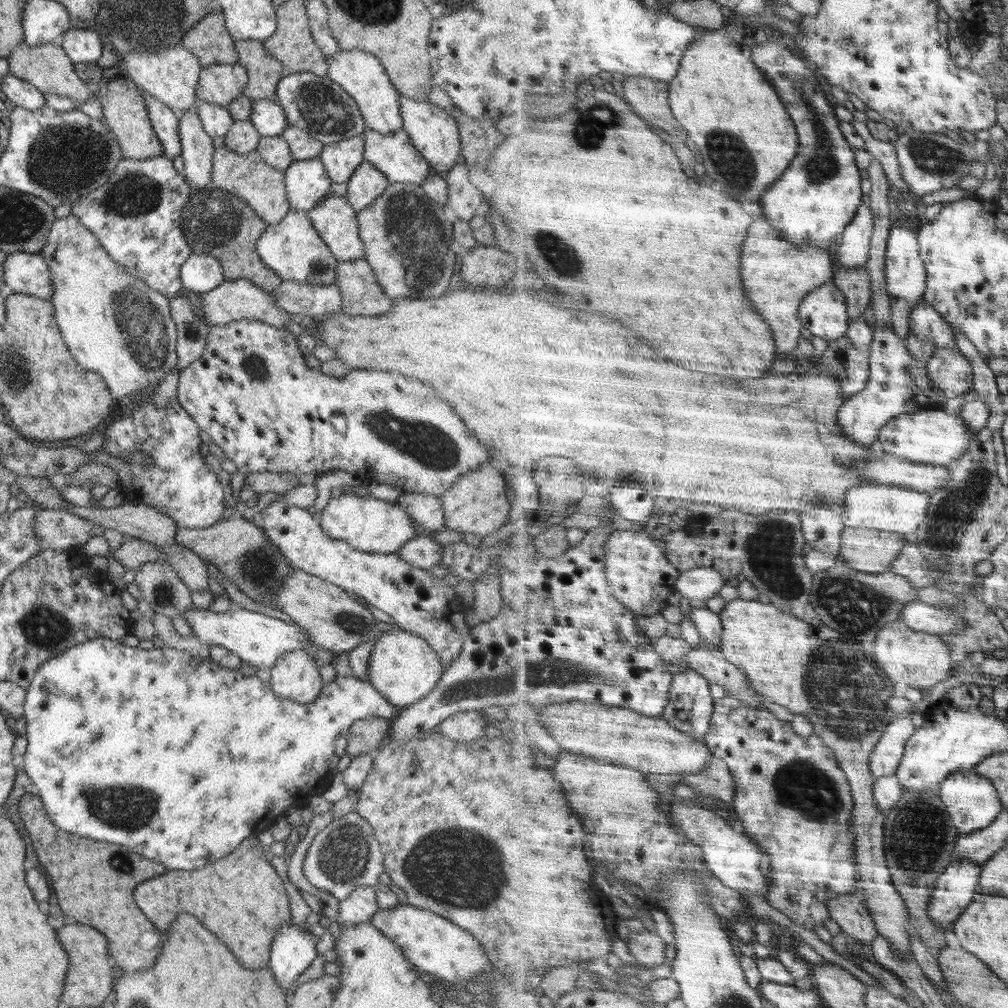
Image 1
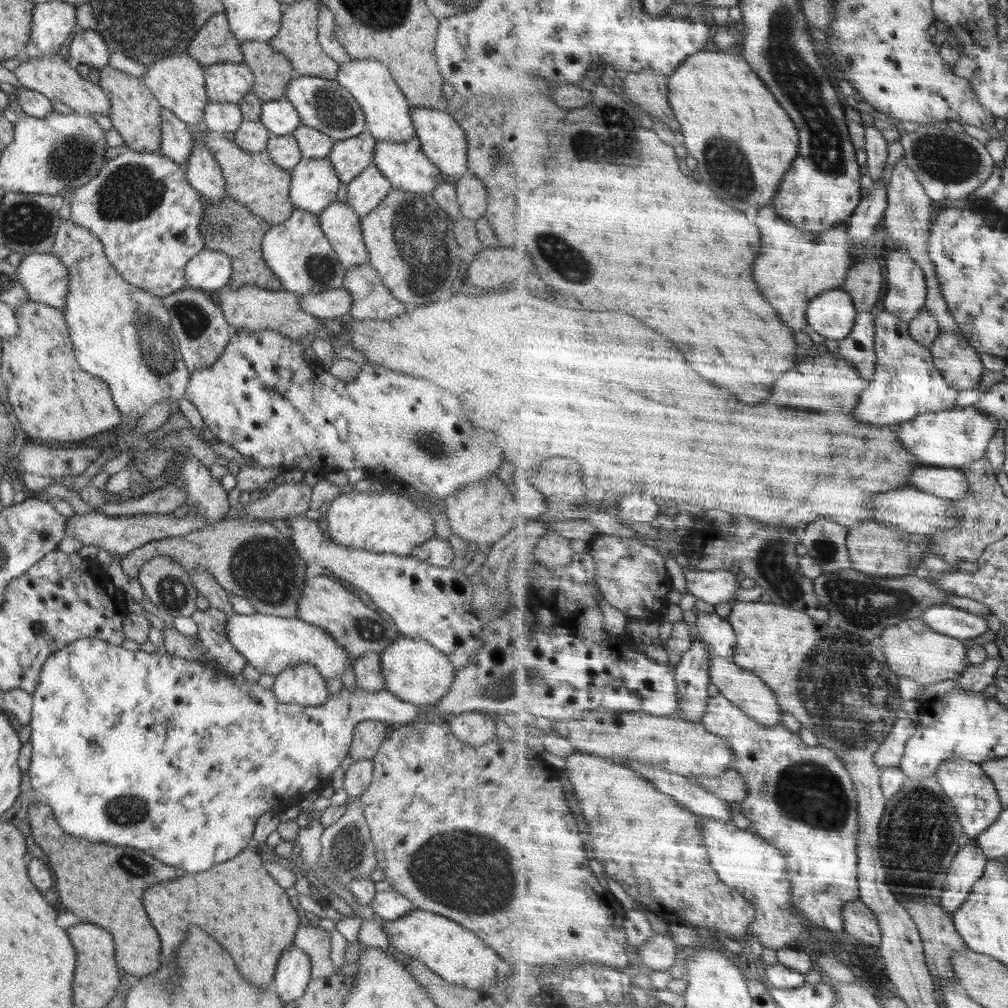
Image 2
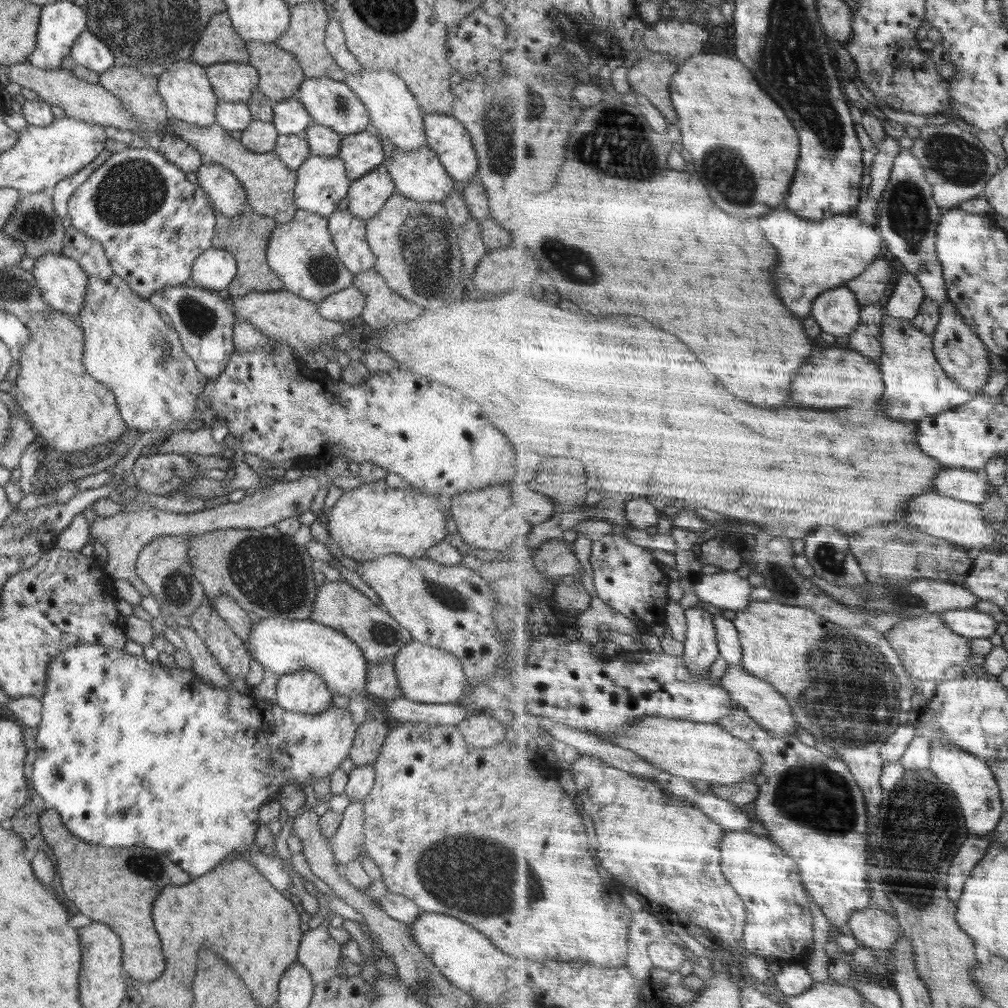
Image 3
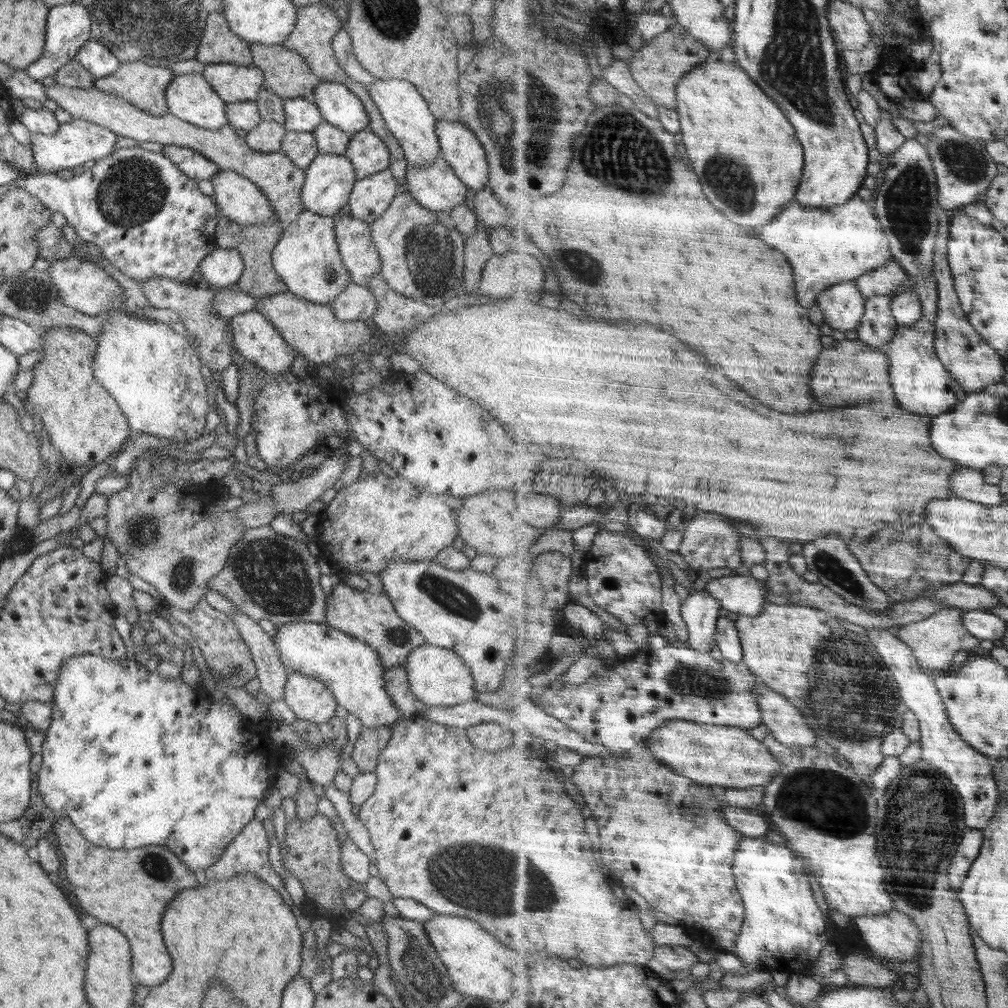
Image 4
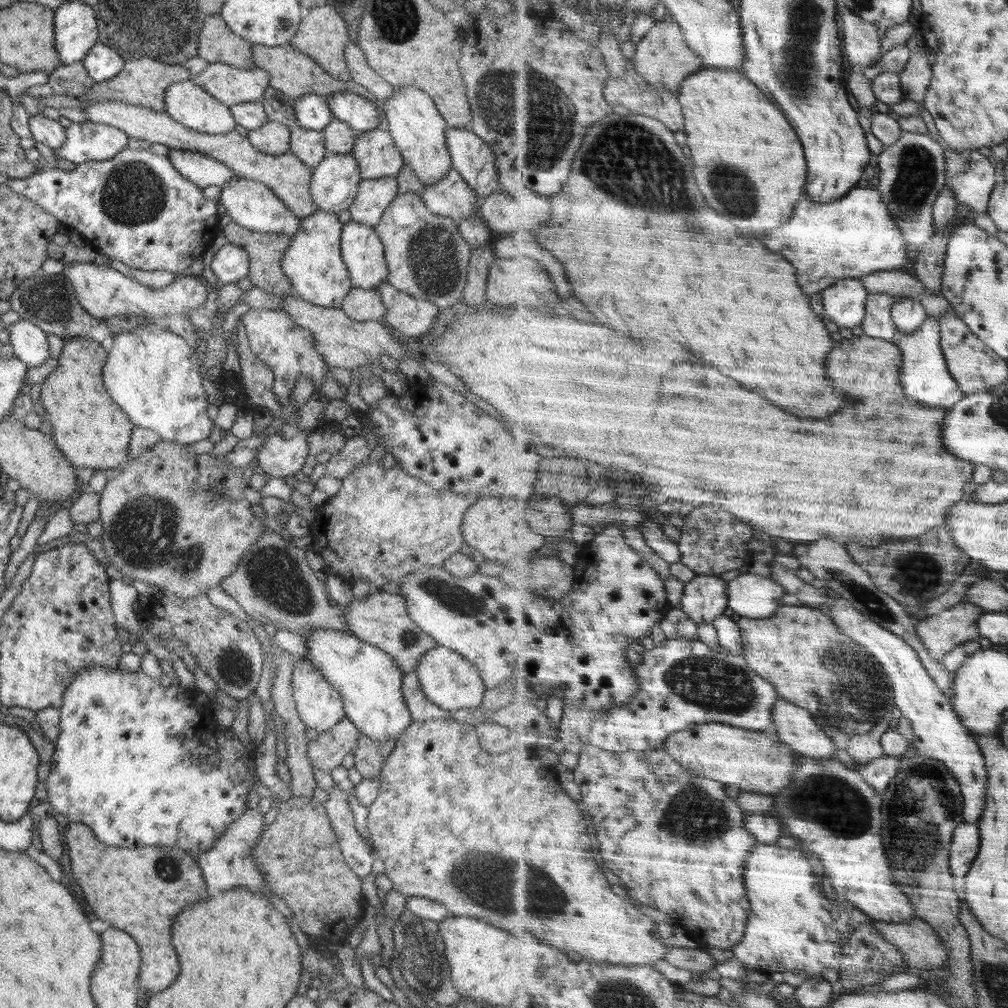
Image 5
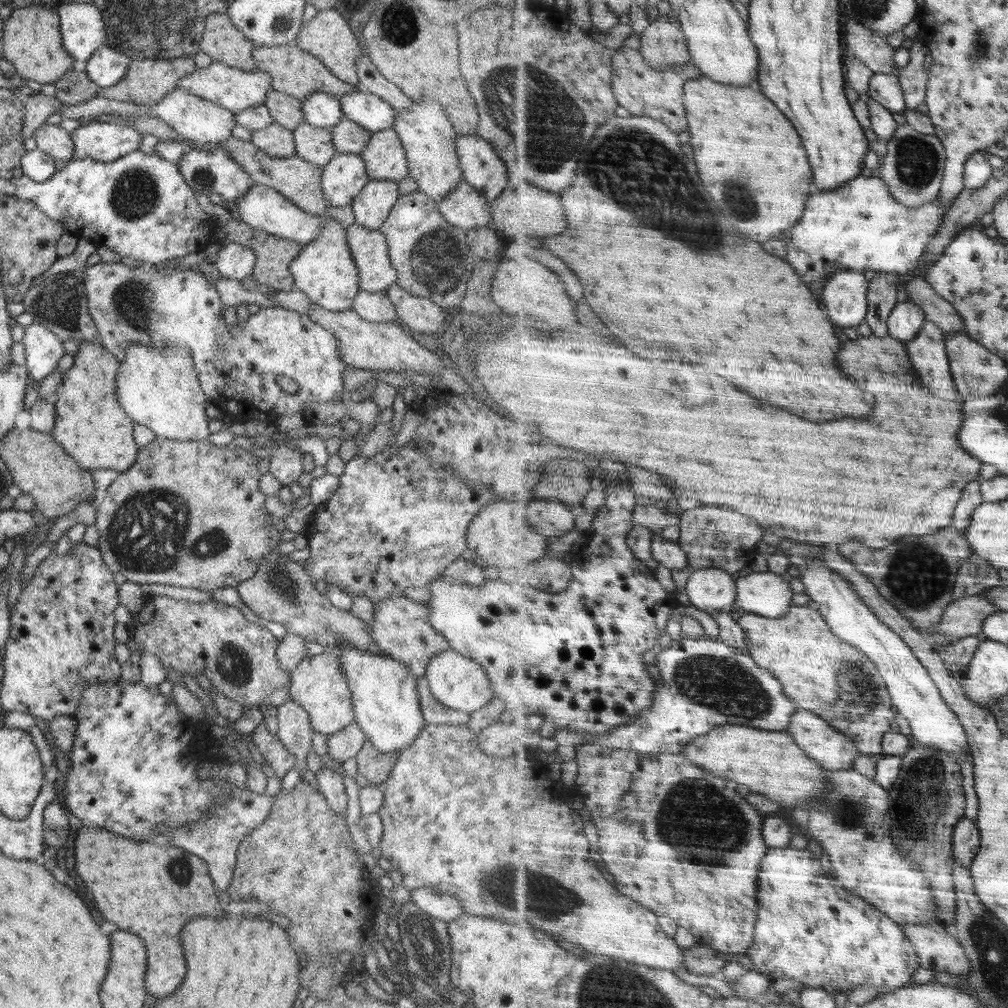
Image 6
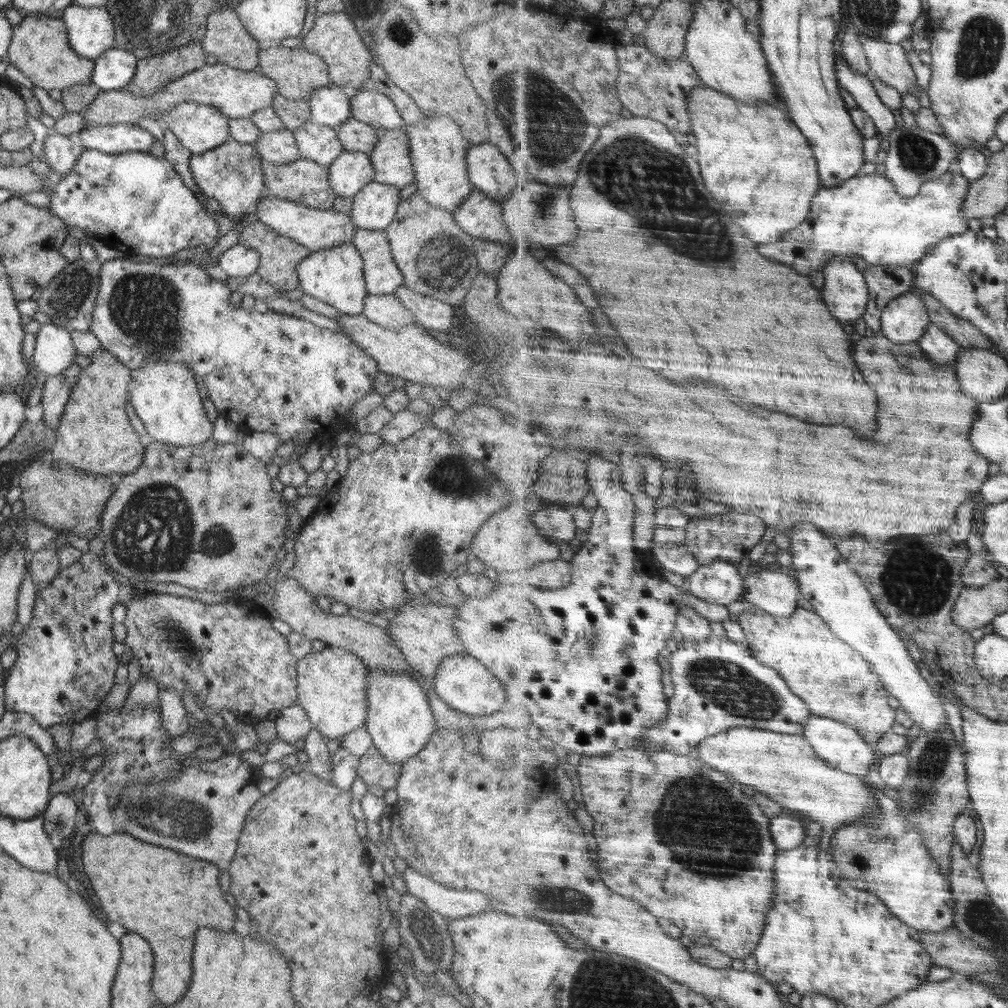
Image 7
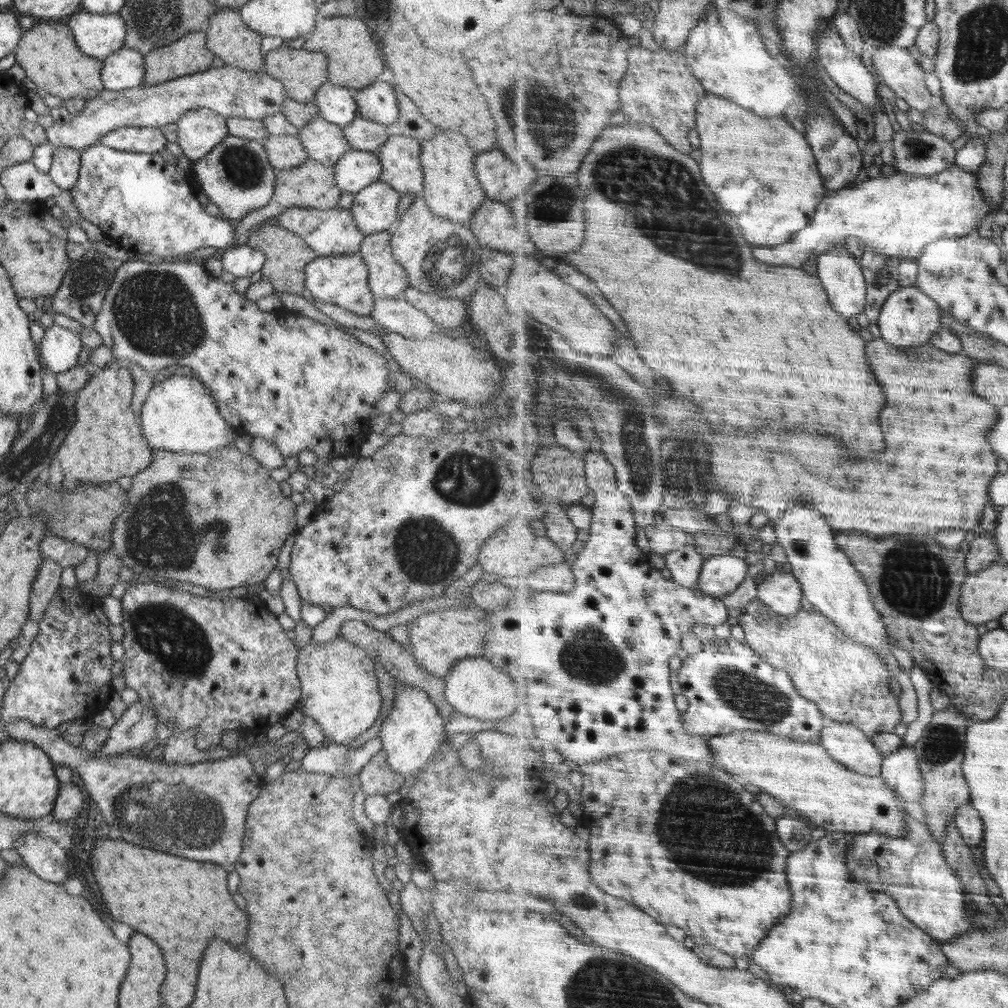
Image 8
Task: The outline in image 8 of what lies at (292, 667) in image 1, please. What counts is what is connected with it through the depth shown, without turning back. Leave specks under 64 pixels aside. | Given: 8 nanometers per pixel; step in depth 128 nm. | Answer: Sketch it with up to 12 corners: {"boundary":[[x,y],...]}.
{"boundary":[[340,638],[299,648],[298,705],[348,746],[378,720],[374,662]]}

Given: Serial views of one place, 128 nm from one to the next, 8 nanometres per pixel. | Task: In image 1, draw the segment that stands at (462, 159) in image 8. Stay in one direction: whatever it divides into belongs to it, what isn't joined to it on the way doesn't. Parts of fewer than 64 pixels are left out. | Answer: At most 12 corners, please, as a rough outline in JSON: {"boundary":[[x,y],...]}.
{"boundary":[[328,57],[327,77],[354,98],[368,129],[403,129],[400,94],[378,58]]}

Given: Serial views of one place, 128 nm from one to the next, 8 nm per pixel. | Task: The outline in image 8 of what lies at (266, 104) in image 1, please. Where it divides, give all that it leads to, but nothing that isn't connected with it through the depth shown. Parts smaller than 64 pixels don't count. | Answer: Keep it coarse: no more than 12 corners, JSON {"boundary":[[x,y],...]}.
{"boundary":[[330,82],[315,94],[318,114],[344,127],[358,117],[348,88]]}

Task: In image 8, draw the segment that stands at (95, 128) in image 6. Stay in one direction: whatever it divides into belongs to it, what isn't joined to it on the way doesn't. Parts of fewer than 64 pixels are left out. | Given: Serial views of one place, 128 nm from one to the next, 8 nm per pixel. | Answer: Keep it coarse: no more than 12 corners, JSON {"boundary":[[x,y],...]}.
{"boundary":[[161,128],[112,129],[98,142],[114,150],[165,150]]}

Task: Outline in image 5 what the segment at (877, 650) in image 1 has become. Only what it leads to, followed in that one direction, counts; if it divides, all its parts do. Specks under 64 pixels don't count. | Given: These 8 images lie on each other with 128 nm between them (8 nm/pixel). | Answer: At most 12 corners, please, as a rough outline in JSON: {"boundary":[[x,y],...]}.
{"boundary":[[964,601],[918,622],[918,634],[943,661],[960,645],[982,637],[986,612]]}

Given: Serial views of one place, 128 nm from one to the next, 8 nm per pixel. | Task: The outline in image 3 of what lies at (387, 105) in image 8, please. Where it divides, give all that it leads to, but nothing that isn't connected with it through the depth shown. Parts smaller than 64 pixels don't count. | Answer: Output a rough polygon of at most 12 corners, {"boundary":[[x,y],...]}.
{"boundary":[[308,77],[294,98],[343,136],[366,131],[368,109],[346,83]]}

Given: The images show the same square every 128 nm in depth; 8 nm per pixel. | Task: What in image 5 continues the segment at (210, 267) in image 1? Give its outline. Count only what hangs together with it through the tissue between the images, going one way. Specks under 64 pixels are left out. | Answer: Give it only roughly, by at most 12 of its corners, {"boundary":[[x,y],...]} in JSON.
{"boundary":[[226,243],[210,267],[219,284],[237,283],[249,272],[246,249]]}

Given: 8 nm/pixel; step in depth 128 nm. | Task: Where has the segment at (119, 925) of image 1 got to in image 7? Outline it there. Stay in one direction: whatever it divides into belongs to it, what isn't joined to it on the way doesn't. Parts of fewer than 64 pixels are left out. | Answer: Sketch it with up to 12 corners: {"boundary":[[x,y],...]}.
{"boundary":[[127,833],[84,838],[108,918],[150,942],[176,1004],[194,932],[234,932],[210,862]]}

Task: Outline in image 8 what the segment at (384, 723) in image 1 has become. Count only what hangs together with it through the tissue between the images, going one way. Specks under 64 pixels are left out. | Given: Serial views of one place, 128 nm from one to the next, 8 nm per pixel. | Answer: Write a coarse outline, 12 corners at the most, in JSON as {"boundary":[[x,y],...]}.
{"boundary":[[374,754],[359,772],[367,795],[399,792],[404,776]]}

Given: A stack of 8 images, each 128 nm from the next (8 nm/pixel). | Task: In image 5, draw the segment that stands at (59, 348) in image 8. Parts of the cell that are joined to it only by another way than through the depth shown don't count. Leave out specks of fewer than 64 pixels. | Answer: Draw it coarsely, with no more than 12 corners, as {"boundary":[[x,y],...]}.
{"boundary":[[26,319],[4,327],[15,358],[38,368],[52,356],[47,332]]}

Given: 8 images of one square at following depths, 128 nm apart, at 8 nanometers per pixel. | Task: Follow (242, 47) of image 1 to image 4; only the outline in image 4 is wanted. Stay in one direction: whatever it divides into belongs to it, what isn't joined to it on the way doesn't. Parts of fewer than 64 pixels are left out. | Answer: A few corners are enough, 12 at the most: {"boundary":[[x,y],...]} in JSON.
{"boundary":[[249,44],[266,88],[313,100],[325,82],[282,45]]}

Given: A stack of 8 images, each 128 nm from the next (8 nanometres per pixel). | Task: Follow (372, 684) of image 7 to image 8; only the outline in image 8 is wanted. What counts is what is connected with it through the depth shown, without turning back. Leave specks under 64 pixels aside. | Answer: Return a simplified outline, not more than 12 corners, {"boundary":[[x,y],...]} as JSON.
{"boundary":[[398,685],[378,737],[408,776],[442,748],[445,718],[426,692]]}

